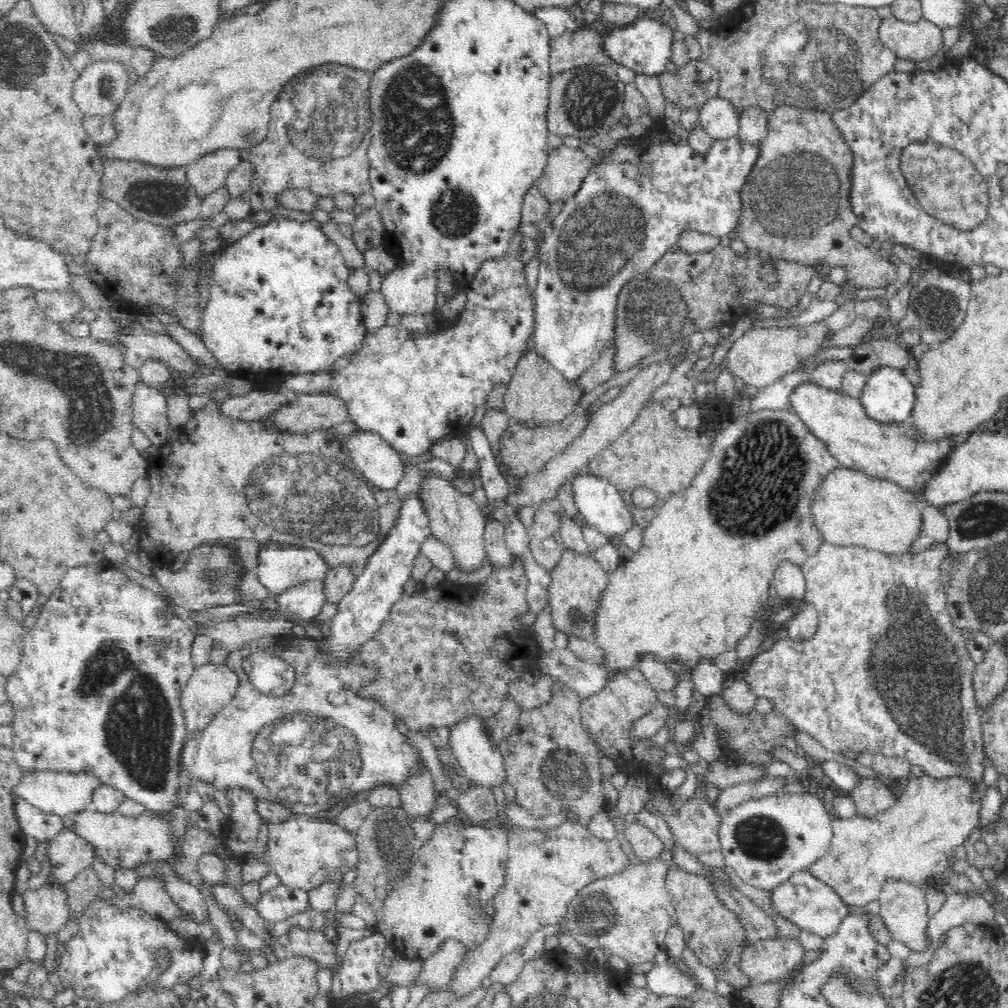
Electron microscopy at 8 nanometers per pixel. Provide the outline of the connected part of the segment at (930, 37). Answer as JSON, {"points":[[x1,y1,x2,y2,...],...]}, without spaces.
{"points":[[894,14,879,26,879,39,899,58,924,61,942,48,943,29,929,20,904,20]]}

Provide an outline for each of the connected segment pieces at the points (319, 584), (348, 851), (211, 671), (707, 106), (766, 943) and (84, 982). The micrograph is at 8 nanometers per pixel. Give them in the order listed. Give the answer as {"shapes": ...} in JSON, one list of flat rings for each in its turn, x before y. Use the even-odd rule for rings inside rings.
{"shapes":[[[306,580,277,596,275,609,308,618,317,617,327,602,324,580]],[[292,815,279,824,269,824,266,862,282,885,306,892,327,881,342,881,343,875,357,864,354,835,348,834,331,818,308,819]],[[210,662,199,667,194,666,190,678,180,688,180,696,178,696,186,730,195,732,202,730,204,726,208,726,208,722,216,712,232,700,232,696,236,694,236,688,238,688,238,675,228,666]],[[717,95,704,102,699,111,701,127,713,140,733,138,738,135,740,112,731,100]],[[766,938,749,942,740,953,738,969,749,978,750,984,779,981,788,970,798,966,804,949,798,940]],[[94,898,94,902,92,902,92,904,88,904,79,915,79,931,74,937,64,943,64,954,59,955,60,962,57,967,55,977,57,983,65,987,71,987,78,997,85,997,87,1000,90,1000,90,998,93,997,99,998,100,1002,119,1001,126,996,126,990,136,990,136,988,144,982,144,978,147,978,153,972,153,968,156,966,156,955,160,955,160,952,165,952,164,960,167,962,167,966,162,968,162,971,159,974,160,985,163,985,164,987,173,987,178,983,187,983,190,978,200,975,200,970,203,968,201,965,203,962,203,952,200,952,200,946,192,946,188,944,189,942,178,937,178,934,170,929,168,923,151,917,149,913,144,911,144,909,136,909,135,907,119,908,114,906,114,904,111,904,110,901,106,903,104,899,106,898]]]}

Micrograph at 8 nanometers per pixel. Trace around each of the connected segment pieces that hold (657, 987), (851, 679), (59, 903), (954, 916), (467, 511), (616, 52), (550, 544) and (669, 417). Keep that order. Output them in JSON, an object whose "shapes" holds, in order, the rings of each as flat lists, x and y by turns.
{"shapes":[[[662,962,655,964,645,974,649,994,665,994,670,997,688,997,700,988,698,980,682,974,674,964]],[[823,542,822,546,812,556,808,557,801,566,805,580,805,601,815,606,819,614,818,626,808,640,794,640,786,634,780,634,778,639,772,641,766,650,748,660,743,669,743,678,748,682,750,690,757,698,766,698,774,704,774,711,780,712,784,717,797,726,798,731,806,732,830,752,852,750,857,753,880,753,884,756,900,756,912,765,924,768,925,774,944,778,950,774,964,774,975,778,977,785,973,798,983,798,987,786,984,784,983,760,983,734,980,725,980,712,974,706,974,689,971,688,971,678,974,674,975,664,966,649,966,641,960,632,961,625,954,624,950,609,946,602,946,593,943,590,941,577,941,564,950,553,946,543,933,544,928,550,922,552,902,554,884,554,862,546,838,546]],[[53,882,38,890,26,890,24,899,24,921,32,932,50,934,57,932,68,922,68,903,64,886]],[[948,891,946,902,942,904,942,907,938,912,929,918,926,934,928,934,928,940,932,943,936,942,948,928,954,928,954,926,960,926,964,923,985,925,991,928,998,927,996,920,994,920,994,916,996,916,995,908,986,899,983,899,982,897,962,896]],[[430,474,422,482,419,494,421,494,421,499,424,501,429,516,431,534,450,553,452,563,460,566,460,570,464,570,464,572,472,572,472,570,480,568,482,562,487,559,486,551,484,551,486,519,478,504,472,501,470,495,464,495,464,493,454,489,451,482,443,480,438,474,436,476]],[[640,16,632,24,618,28,612,28,606,32,604,48,609,58,616,65,624,65,637,73,654,75,662,74,666,64,670,60,674,36,672,36,674,26,666,25,659,19,645,18]],[[558,497,544,500,536,505,534,524,525,529,528,532,529,547,536,563,542,565,548,572,554,571,562,553,566,550,566,542,561,539,558,527,564,516,562,504]],[[650,402,618,438,589,460,585,471,618,487,626,506,634,508,632,492,636,487,644,486,657,494,686,490,708,460,711,446,712,441,703,430,678,426,674,413,660,402]]]}

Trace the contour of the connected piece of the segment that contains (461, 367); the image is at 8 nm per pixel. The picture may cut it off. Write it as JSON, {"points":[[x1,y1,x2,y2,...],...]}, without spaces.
{"points":[[511,247,498,258,484,260,472,274,465,290,466,302,460,318,445,322,436,331,426,333,404,331,396,325,384,325,370,332,362,347,353,354,350,364,332,372,288,375,283,386,288,391,309,394,330,394,345,403,349,420,362,430,377,432,398,452,410,456,428,453,434,442,446,438,454,426,464,426,474,417,476,408,487,403,488,394,495,386,510,383,518,362,525,355,528,340,535,330,535,305,528,290,525,264]]}

